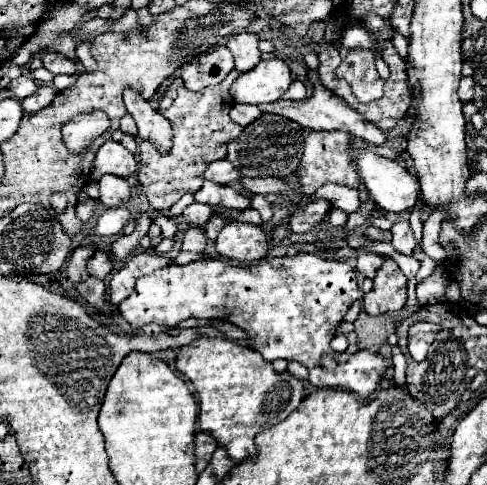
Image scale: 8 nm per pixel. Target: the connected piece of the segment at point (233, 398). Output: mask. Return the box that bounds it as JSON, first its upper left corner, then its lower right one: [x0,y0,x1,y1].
[177,337,305,461]

